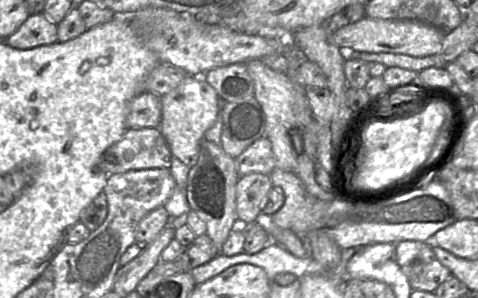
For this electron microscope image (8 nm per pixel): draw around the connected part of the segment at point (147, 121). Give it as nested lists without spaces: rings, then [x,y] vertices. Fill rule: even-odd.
[[[142,92],[129,105],[126,118],[128,129],[159,128],[162,118],[161,96]]]

